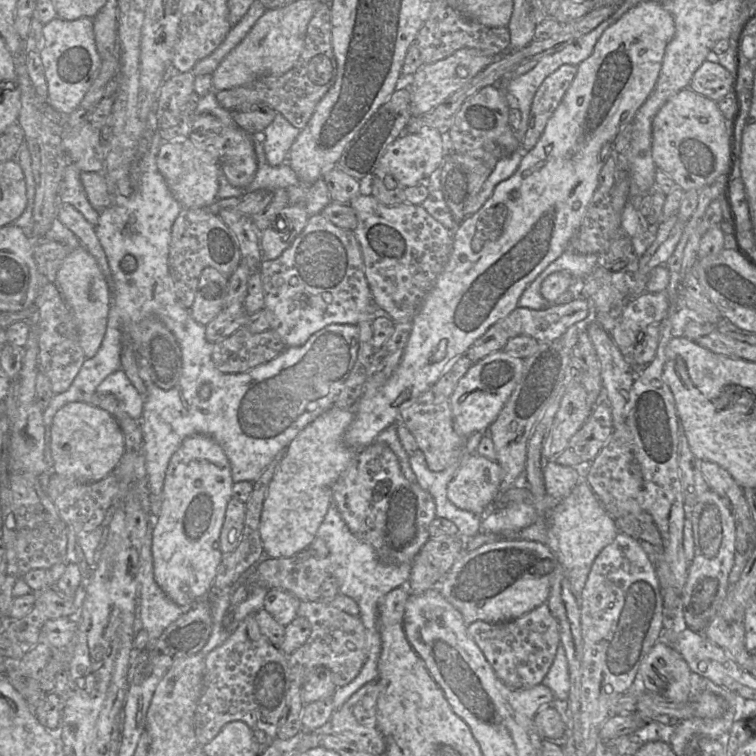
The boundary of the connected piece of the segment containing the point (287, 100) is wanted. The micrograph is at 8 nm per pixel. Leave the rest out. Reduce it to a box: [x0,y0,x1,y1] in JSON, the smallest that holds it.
[215,2,337,130]

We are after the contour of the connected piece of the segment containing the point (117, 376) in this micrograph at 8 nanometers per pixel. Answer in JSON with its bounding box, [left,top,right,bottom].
[96,370,144,420]

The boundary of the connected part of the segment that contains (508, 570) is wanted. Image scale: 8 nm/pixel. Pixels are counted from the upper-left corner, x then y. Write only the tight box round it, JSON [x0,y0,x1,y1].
[434,539,557,625]

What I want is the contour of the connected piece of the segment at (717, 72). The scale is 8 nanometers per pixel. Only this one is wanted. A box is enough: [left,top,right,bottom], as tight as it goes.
[687,58,735,102]

